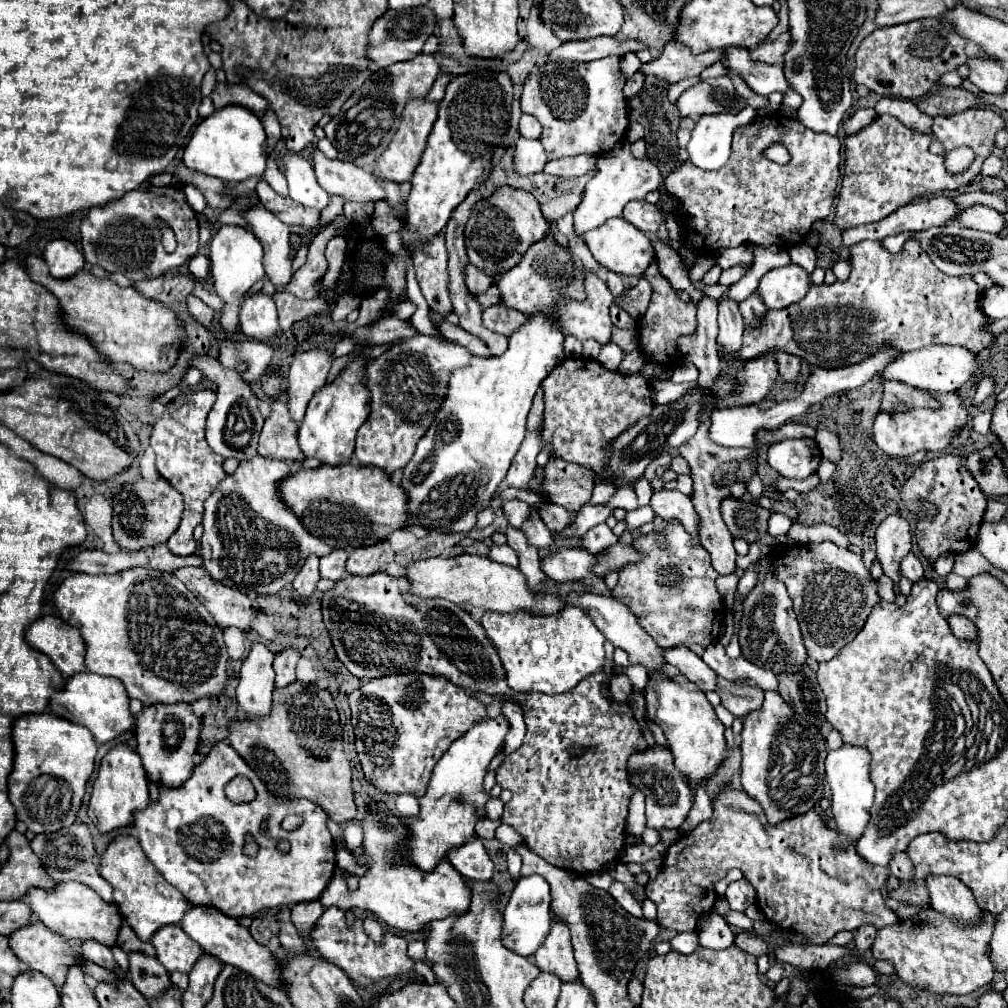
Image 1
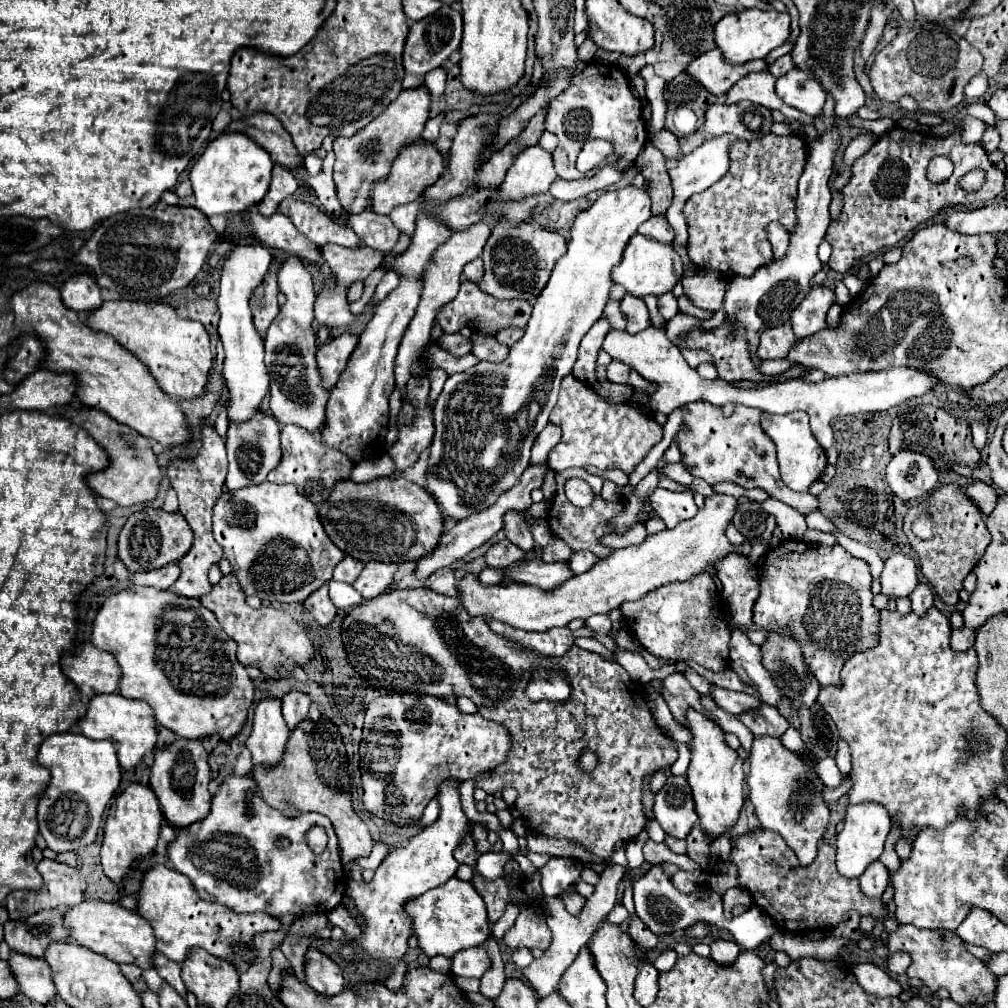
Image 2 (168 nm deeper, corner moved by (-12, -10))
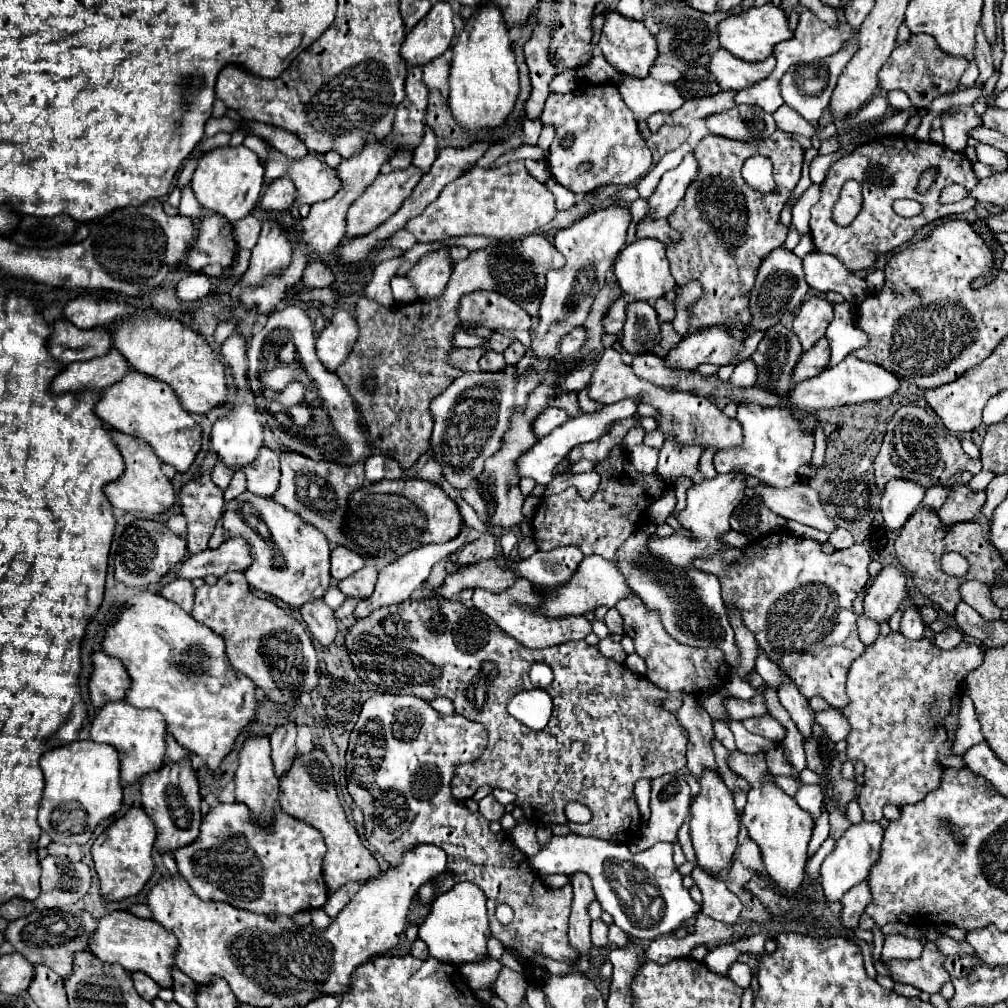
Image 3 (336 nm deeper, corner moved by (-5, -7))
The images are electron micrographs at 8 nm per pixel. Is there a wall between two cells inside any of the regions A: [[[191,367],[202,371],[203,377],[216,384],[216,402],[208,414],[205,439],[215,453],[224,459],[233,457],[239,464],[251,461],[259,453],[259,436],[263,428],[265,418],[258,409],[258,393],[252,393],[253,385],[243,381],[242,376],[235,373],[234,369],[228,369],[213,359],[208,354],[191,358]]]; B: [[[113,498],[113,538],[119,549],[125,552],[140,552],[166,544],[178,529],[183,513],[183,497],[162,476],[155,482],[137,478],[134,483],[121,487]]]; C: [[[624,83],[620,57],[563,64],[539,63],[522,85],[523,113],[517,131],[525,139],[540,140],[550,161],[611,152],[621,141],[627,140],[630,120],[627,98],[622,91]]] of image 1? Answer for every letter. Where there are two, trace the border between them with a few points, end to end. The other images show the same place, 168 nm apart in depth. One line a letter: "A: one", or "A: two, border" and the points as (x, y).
A: one
B: one
C: two, border (523, 113), (531, 114), (540, 124), (541, 132), (539, 139)

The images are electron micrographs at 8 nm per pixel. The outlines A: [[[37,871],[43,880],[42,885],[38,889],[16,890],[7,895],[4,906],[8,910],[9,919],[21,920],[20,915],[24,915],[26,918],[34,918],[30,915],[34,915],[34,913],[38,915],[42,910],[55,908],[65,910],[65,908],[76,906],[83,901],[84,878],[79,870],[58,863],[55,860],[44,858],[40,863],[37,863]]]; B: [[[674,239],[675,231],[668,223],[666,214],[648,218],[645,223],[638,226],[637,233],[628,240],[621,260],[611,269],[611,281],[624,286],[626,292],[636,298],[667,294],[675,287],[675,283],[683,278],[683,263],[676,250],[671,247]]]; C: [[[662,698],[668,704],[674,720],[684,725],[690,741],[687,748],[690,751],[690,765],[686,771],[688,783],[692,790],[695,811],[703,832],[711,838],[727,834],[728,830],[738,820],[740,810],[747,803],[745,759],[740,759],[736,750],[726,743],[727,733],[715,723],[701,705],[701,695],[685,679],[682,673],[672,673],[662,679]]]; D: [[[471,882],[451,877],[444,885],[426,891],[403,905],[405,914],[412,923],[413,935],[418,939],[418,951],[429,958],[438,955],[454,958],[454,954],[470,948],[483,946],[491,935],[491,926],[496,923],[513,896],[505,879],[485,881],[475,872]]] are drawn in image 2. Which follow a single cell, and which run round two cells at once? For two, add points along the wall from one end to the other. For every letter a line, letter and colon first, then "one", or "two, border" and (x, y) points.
A: one
B: two, border (637, 231), (647, 238), (670, 244)
C: two, border (711, 717), (690, 707), (685, 712), (684, 724)
D: two, border (471, 882), (471, 885), (483, 899), (488, 921), (491, 924)

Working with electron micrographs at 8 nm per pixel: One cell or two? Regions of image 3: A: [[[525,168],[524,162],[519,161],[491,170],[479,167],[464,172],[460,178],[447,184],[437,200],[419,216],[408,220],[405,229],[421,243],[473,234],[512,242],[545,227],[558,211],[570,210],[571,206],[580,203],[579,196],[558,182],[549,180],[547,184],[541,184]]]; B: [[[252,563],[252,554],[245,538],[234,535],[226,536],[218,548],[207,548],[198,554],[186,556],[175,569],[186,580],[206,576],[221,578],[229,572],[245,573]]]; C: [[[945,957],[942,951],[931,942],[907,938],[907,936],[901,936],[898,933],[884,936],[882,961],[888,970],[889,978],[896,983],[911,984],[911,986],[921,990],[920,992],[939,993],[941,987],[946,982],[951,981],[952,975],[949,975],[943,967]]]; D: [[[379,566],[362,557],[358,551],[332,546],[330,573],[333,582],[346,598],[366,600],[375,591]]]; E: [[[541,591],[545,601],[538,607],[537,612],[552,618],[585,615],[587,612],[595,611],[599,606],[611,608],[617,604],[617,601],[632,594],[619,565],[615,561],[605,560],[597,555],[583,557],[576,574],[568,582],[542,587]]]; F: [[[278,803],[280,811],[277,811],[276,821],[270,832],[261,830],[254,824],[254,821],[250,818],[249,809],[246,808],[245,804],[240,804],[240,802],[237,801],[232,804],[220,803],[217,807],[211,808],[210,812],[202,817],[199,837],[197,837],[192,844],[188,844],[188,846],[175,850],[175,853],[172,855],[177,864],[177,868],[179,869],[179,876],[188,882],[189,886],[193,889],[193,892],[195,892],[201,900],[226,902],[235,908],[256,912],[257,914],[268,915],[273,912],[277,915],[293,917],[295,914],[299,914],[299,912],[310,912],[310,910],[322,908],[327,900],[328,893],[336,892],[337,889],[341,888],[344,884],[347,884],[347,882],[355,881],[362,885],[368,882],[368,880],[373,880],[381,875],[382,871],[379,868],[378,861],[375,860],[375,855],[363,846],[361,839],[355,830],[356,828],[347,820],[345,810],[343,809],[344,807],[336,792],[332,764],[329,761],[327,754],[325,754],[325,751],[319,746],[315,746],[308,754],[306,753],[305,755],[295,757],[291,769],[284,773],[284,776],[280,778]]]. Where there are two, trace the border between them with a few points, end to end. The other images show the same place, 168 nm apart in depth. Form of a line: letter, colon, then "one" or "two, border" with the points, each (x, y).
A: two, border (547, 184), (547, 189), (554, 197), (555, 206), (558, 210)
B: one
C: two, border (924, 942), (919, 957), (895, 958), (884, 961)
D: two, border (367, 560), (364, 566), (336, 583)
E: one
F: two, border (280, 811), (311, 825), (322, 836), (326, 849), (321, 869), (328, 892)

